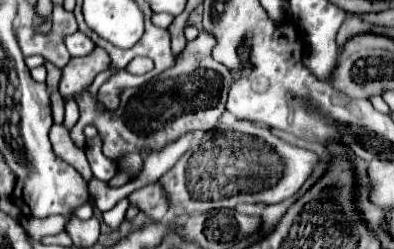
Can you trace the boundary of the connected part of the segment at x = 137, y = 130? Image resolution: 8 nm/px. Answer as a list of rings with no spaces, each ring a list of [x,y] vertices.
[[[200,32],[196,40],[186,42],[186,48],[176,56],[174,66],[142,84],[140,88],[132,88],[122,92],[120,106],[114,112],[108,112],[98,104],[98,100],[88,92],[88,86],[102,70],[108,70],[108,54],[102,48],[96,48],[92,54],[84,58],[72,58],[64,70],[60,80],[60,94],[64,98],[74,98],[80,106],[78,124],[70,130],[70,137],[76,146],[83,148],[86,137],[84,126],[92,124],[98,128],[102,138],[104,154],[118,162],[118,158],[126,152],[152,148],[162,150],[168,142],[174,142],[180,134],[192,130],[212,130],[224,110],[224,102],[230,86],[230,70],[212,58],[212,48],[216,40],[208,32]]]

